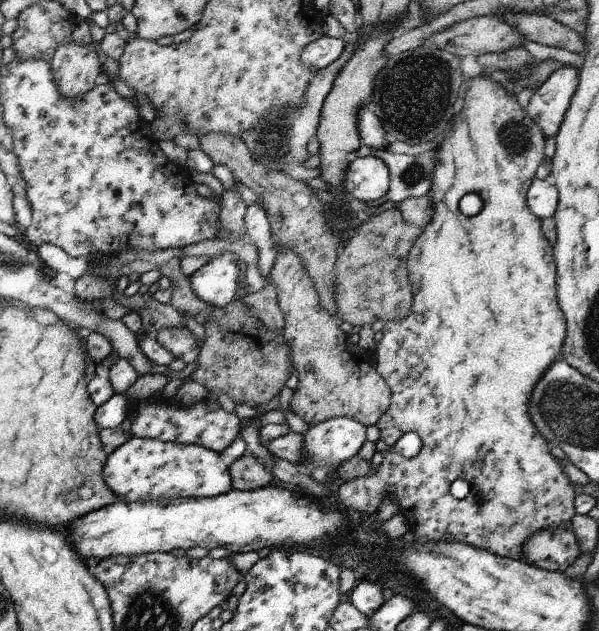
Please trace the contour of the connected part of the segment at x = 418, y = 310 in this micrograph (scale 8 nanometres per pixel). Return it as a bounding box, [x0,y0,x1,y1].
[337,71,576,559]

